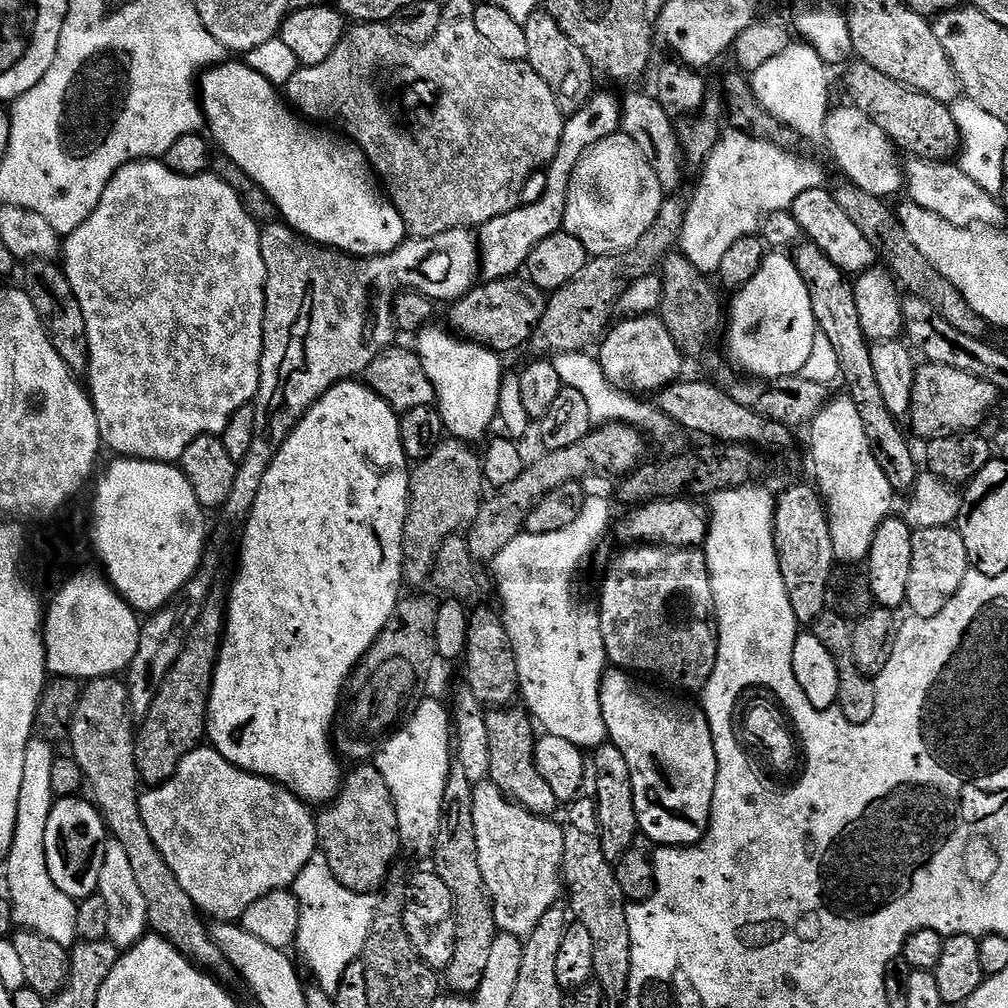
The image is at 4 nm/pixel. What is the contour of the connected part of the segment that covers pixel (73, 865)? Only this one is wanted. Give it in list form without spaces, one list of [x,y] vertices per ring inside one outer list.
[[[60,798],[53,803],[50,822],[46,822],[46,866],[54,886],[71,900],[81,901],[98,892],[98,874],[110,839],[108,827],[95,803],[84,798]]]

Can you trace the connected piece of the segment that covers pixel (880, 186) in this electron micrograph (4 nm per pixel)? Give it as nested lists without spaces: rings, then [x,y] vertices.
[[[834,108],[827,113],[828,125],[824,132],[828,135],[828,148],[837,166],[848,175],[845,176],[847,183],[866,190],[866,194],[883,198],[891,198],[899,188],[901,191],[906,184],[902,160],[899,160],[898,149],[882,126],[874,126],[874,122],[870,122],[870,118],[866,118],[866,114],[857,108]]]

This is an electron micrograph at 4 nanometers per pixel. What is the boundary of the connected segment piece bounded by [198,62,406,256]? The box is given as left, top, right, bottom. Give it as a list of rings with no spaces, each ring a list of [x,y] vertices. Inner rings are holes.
[[[221,62],[216,67],[207,69],[198,80],[200,107],[204,109],[207,131],[210,133],[211,139],[218,145],[218,148],[218,143],[220,143],[219,151],[223,155],[229,156],[234,162],[238,162],[238,166],[242,166],[242,170],[246,170],[246,174],[250,174],[250,178],[254,178],[254,182],[258,182],[258,186],[262,186],[262,190],[266,190],[266,194],[270,194],[270,198],[275,202],[276,211],[282,217],[283,223],[300,233],[301,236],[307,238],[311,243],[325,248],[334,248],[338,252],[346,252],[349,256],[381,256],[387,252],[393,252],[399,244],[404,243],[406,229],[402,222],[402,214],[393,206],[391,200],[382,191],[381,185],[378,183],[378,177],[373,172],[372,165],[369,164],[363,150],[343,135],[337,134],[335,136],[332,133],[335,131],[325,130],[320,126],[313,126],[307,119],[297,115],[286,103],[285,97],[281,93],[280,96],[276,93],[279,92],[277,85],[270,83],[262,74],[258,74],[258,70],[254,70],[248,63],[228,63]]]

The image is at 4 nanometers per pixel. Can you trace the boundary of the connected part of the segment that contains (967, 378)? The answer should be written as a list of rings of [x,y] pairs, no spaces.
[[[921,363],[917,367],[912,387],[912,428],[918,435],[924,436],[923,438],[949,436],[952,432],[979,429],[979,424],[987,418],[988,411],[995,406],[996,399],[1001,399],[1001,396],[999,388],[974,374],[966,374],[966,370],[954,370],[954,366]]]

